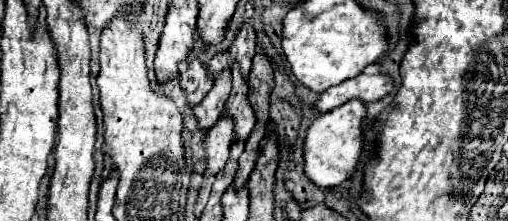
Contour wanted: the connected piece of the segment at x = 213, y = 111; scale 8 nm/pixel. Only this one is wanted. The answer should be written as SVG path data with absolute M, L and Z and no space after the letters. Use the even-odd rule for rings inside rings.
M223 70L211 92L203 98L203 102L199 106L193 108L193 114L197 118L197 126L199 130L207 132L223 114L223 106L225 106L225 98L229 96L229 90L231 90L231 70Z

